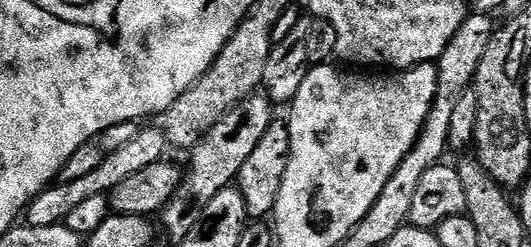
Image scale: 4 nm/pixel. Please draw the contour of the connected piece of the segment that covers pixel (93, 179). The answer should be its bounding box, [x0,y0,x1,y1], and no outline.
[27,127,167,228]

